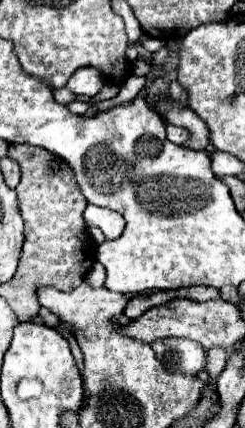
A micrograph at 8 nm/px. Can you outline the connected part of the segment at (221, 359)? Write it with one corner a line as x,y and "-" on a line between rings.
219,347
209,349
209,353
207,353
207,371
209,371
209,375
219,377
221,371
225,369
227,357
229,357
229,355
227,355
225,349
219,349

